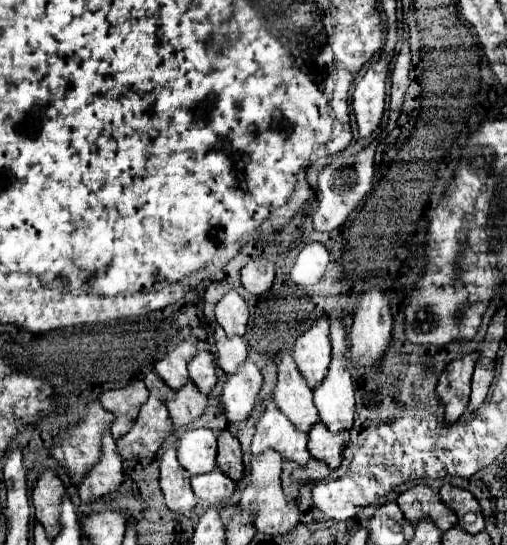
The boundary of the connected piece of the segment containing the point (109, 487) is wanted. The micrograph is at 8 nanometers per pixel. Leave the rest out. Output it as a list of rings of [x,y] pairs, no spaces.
[[[111,434],[103,436],[103,456],[95,464],[95,468],[83,478],[79,486],[79,498],[85,504],[93,504],[101,496],[115,492],[123,482],[121,458],[117,454],[117,446]]]

